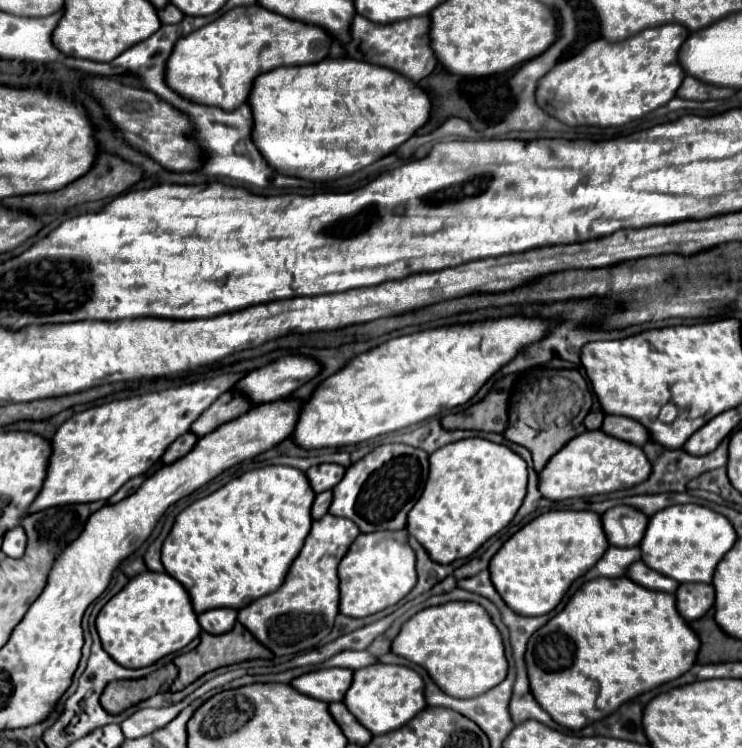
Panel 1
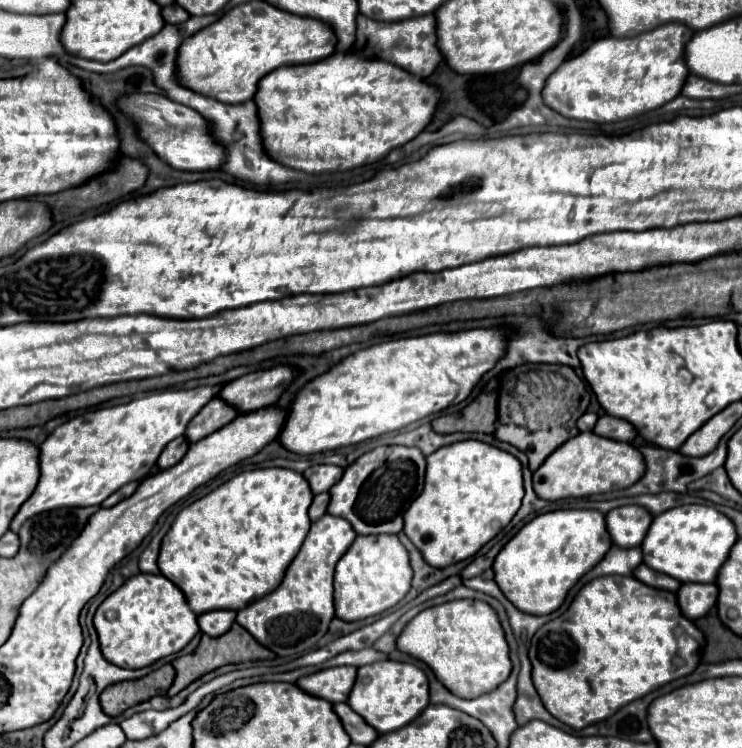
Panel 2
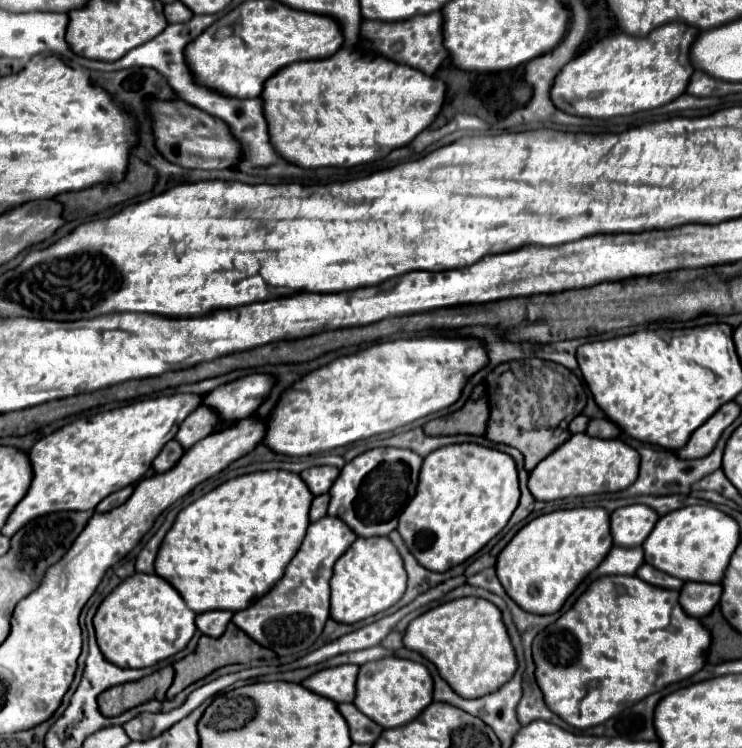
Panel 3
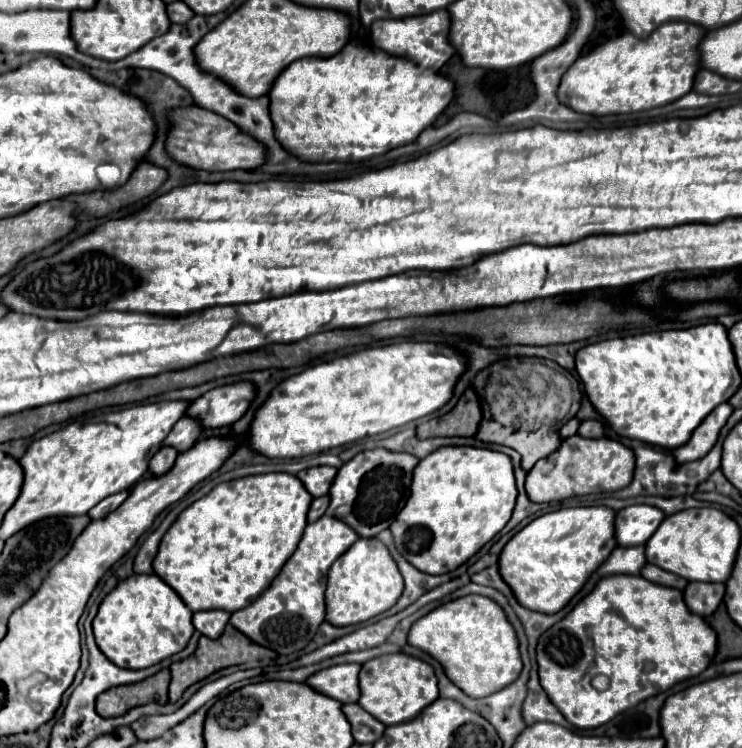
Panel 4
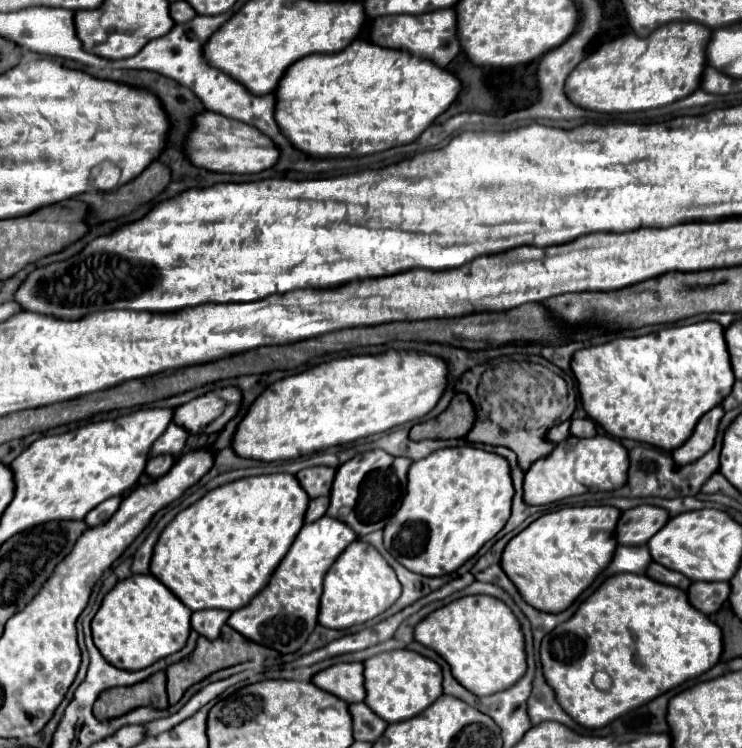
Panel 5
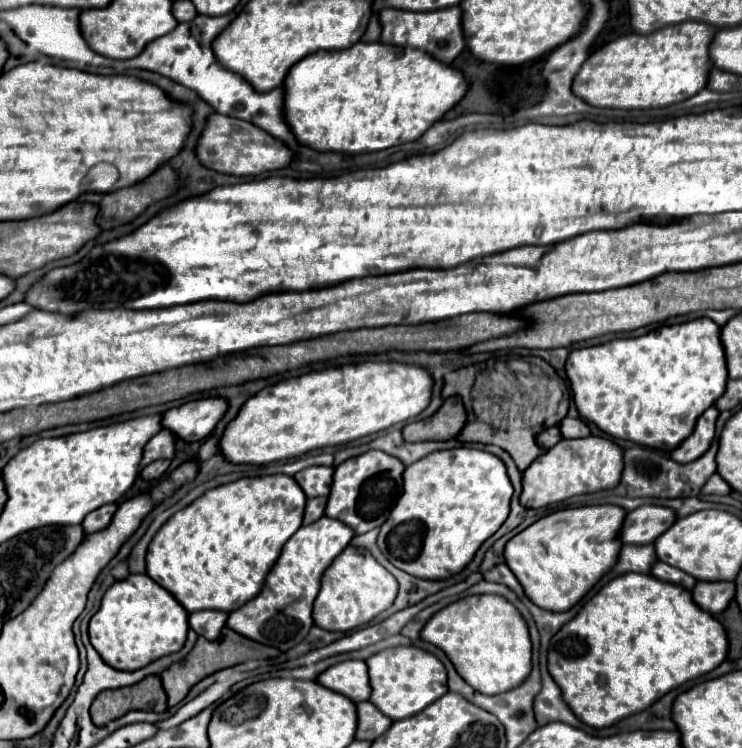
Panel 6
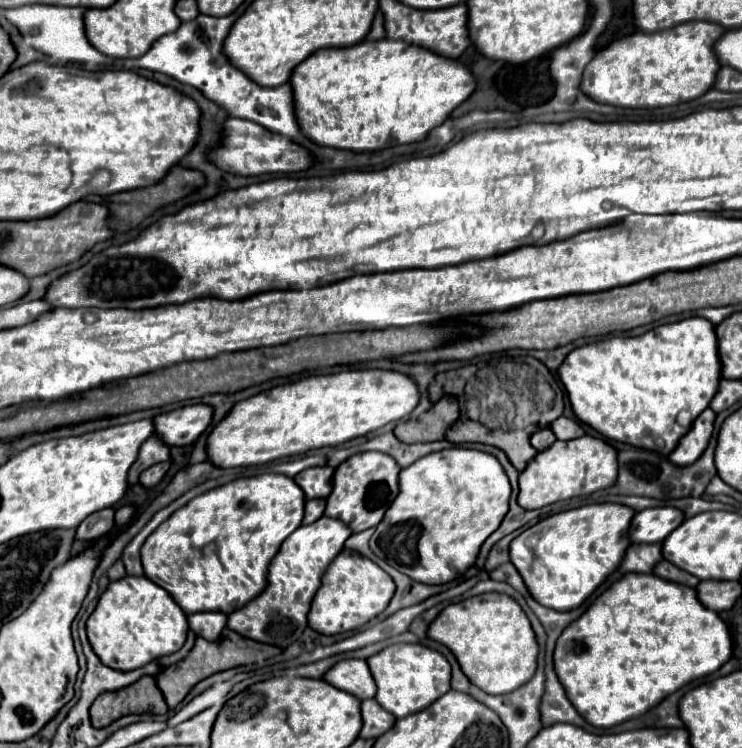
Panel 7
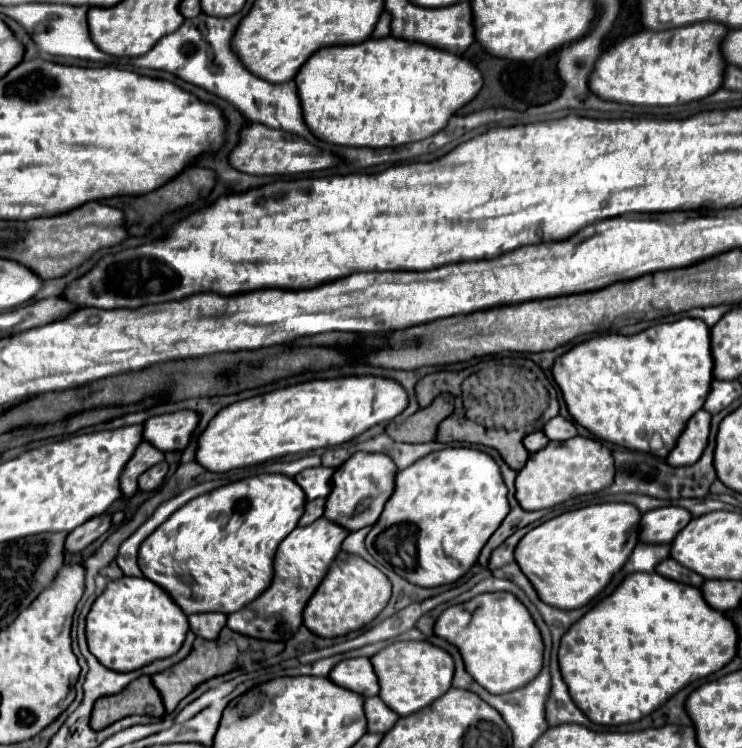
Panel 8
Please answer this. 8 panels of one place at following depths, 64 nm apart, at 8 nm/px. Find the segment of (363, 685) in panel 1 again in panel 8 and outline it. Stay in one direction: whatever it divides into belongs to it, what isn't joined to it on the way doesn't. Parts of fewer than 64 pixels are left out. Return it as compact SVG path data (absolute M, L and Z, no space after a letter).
M426 640L394 642L394 644L386 646L384 650L380 650L378 654L374 654L370 660L372 660L372 666L380 680L378 696L400 716L426 708L436 698L446 694L448 688L452 686L452 676L454 676L452 656L446 650L434 646Z

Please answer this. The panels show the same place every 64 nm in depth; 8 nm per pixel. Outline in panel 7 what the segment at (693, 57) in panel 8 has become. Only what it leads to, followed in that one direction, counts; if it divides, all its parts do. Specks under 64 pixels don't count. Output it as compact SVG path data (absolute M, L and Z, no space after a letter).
M686 22L662 32L636 32L632 36L620 38L594 56L592 64L588 64L584 70L582 88L596 102L624 108L660 108L700 98L716 82L720 64L714 54L714 44L722 32L724 28L714 22Z

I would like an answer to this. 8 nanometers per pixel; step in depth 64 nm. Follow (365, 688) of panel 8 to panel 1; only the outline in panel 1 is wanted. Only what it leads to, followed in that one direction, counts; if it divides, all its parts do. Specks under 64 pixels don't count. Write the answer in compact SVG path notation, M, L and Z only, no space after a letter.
M326 668L326 670L316 670L298 676L292 680L292 686L312 698L324 700L324 702L342 702L346 690L352 684L352 674L354 670L350 668Z

